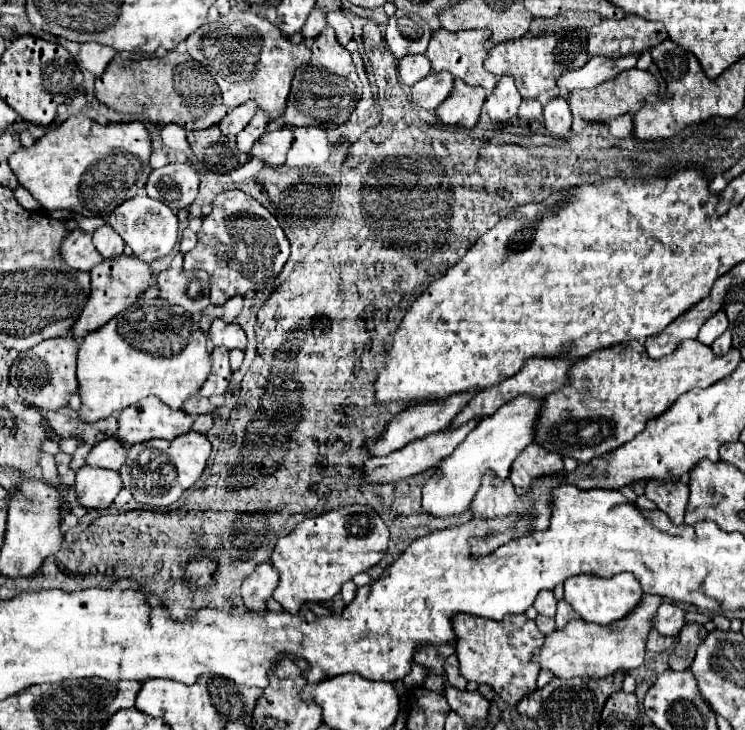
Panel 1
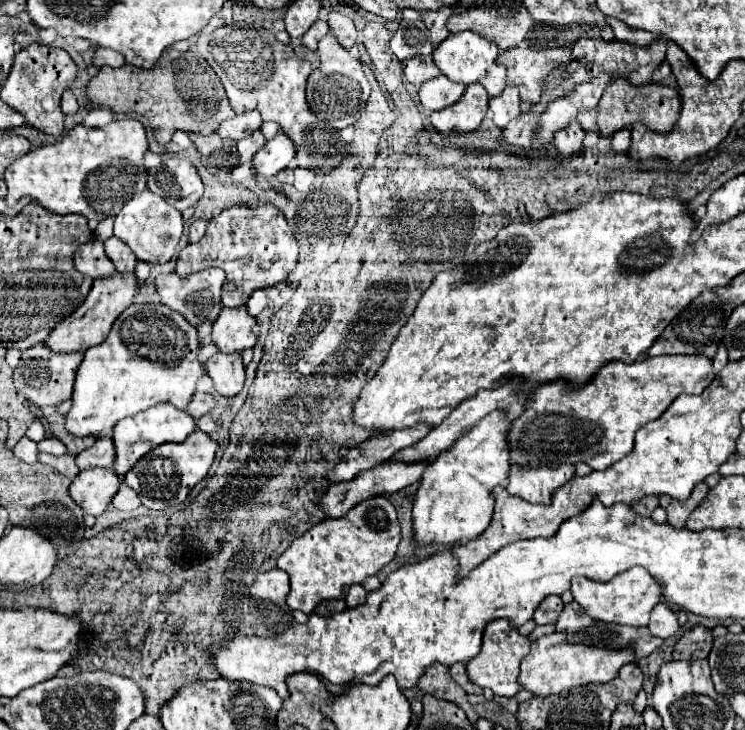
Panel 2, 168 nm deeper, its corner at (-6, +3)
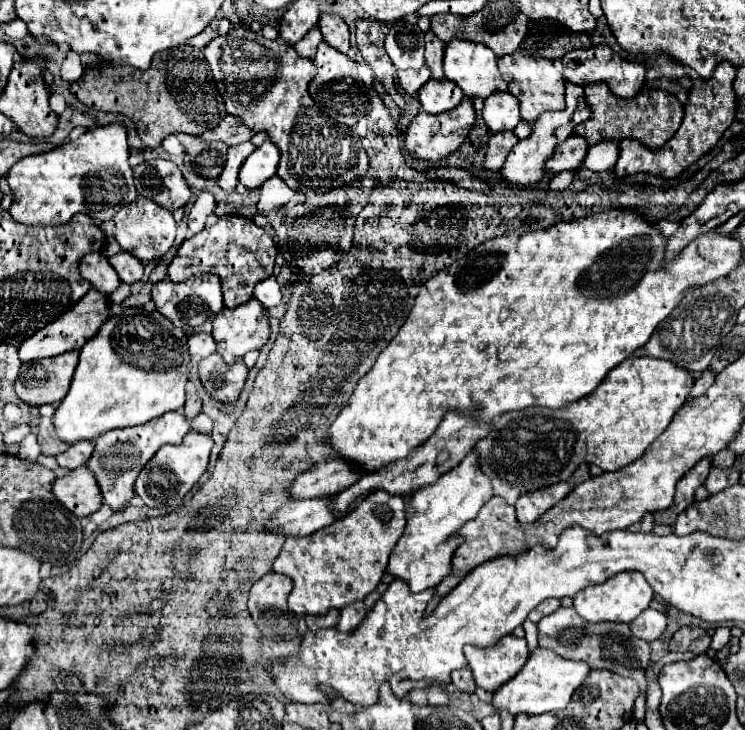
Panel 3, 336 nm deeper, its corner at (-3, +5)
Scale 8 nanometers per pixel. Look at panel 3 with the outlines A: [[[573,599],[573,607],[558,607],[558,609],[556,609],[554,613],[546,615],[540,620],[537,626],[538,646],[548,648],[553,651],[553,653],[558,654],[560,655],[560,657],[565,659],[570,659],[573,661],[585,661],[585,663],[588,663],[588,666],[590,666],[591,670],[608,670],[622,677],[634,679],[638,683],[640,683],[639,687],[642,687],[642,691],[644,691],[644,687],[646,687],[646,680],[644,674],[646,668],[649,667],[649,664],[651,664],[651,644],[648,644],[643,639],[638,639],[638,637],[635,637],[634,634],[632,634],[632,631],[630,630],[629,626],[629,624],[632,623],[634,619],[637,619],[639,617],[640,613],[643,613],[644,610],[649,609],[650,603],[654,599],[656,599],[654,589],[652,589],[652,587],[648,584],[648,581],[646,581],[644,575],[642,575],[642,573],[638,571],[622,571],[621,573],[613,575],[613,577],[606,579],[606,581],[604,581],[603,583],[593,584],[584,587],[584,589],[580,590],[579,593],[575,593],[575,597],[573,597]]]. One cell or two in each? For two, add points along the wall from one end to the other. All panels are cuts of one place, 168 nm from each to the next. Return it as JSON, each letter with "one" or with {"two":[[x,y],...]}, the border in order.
{"A":{"two":[[573,606],[584,618],[593,622],[623,621],[628,624]]}}

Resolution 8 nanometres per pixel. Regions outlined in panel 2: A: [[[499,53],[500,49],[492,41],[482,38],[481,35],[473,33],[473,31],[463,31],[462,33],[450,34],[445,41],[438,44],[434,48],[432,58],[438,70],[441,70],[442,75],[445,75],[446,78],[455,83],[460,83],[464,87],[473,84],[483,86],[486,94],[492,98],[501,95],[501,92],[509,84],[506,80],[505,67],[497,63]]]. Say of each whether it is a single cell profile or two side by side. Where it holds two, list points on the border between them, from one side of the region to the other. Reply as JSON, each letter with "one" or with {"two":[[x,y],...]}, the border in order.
{"A":"one"}

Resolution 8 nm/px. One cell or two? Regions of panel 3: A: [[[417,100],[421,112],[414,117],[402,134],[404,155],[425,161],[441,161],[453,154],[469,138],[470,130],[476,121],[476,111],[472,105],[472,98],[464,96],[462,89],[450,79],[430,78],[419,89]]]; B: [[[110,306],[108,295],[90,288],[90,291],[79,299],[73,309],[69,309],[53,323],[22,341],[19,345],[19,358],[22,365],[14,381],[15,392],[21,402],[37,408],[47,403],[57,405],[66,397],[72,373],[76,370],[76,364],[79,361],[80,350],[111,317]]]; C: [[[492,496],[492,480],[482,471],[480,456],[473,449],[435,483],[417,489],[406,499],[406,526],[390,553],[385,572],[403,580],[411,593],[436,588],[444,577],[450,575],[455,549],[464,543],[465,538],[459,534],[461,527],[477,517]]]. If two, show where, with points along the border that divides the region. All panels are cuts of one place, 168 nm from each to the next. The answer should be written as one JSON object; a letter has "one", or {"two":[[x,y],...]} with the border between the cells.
{"A":{"two":[[465,96],[448,111],[436,113],[421,111]]},"B":{"two":[[79,350],[68,350],[56,356],[22,362]]},"C":"one"}

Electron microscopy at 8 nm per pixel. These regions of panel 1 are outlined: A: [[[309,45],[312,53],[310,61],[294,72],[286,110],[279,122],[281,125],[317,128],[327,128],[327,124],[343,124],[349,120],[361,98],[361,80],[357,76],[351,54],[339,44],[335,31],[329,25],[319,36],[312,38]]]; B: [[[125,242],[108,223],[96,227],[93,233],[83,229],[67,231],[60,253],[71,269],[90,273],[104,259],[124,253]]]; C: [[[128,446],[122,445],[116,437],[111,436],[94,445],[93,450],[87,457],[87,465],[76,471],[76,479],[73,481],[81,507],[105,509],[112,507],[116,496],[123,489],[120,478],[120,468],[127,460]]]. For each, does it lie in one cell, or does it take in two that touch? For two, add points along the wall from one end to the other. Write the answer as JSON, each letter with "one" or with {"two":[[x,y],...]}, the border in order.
{"A":"one","B":{"two":[[92,233],[92,244],[103,259]]},"C":{"two":[[87,465],[107,467],[119,471]]}}

